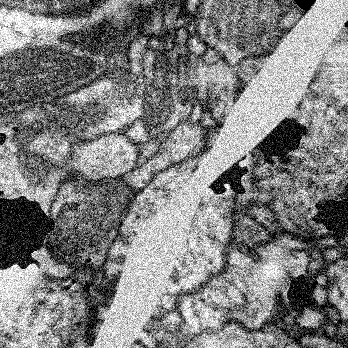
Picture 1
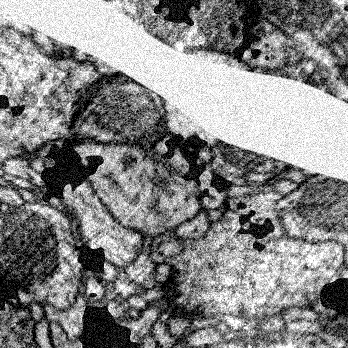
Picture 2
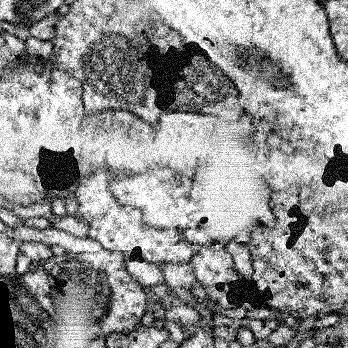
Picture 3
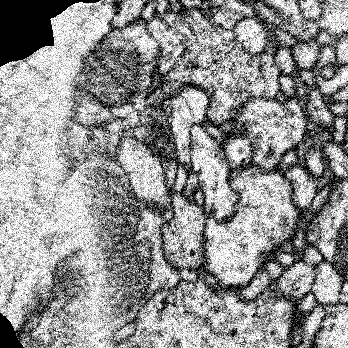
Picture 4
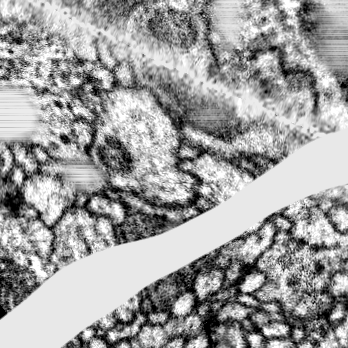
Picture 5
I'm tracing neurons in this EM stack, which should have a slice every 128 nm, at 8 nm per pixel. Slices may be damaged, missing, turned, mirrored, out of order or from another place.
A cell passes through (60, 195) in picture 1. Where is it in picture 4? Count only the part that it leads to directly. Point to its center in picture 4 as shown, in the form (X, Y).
(183, 239)

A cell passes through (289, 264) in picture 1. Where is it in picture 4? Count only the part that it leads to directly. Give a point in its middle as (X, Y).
(305, 189)

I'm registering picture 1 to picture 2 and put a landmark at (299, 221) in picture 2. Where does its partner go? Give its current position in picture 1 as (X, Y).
(250, 63)

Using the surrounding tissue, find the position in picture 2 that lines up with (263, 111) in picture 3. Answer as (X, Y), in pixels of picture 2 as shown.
(300, 57)

